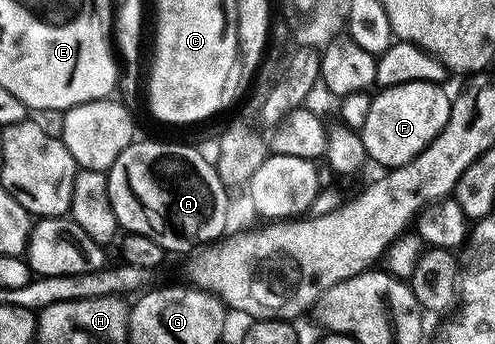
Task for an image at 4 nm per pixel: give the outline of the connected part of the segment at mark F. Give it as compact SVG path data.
M417 81L416 83L400 83L399 85L387 85L381 91L375 92L370 99L368 107L368 119L364 119L364 127L360 130L366 155L369 160L380 163L386 170L398 169L404 163L416 159L440 131L444 131L444 123L448 123L450 114L451 94L442 90L441 84L433 81Z

